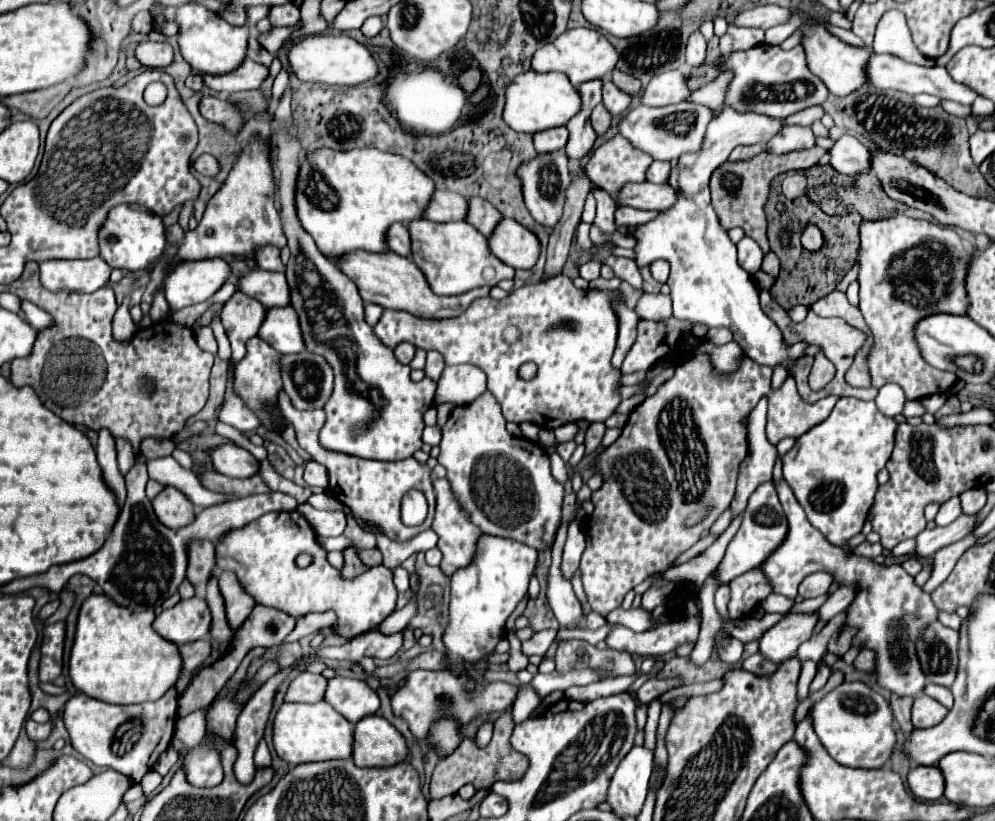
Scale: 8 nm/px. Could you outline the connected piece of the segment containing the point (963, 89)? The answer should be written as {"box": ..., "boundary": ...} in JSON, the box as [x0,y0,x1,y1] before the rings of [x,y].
{"box":[865,52,977,104],"boundary":[[[871,52],[869,60],[867,60],[867,66],[865,66],[865,76],[869,78],[869,84],[875,86],[875,88],[883,88],[883,90],[893,88],[893,90],[907,92],[911,96],[915,96],[915,94],[933,94],[933,96],[955,100],[955,102],[961,102],[961,104],[973,104],[973,100],[977,98],[977,92],[969,90],[967,86],[961,86],[961,84],[953,82],[943,66],[923,68],[923,66],[917,66],[917,64],[903,62],[895,56],[889,56],[889,54]]]}

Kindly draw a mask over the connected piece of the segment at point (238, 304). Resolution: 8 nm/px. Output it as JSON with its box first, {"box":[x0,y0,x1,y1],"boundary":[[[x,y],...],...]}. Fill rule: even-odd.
{"box":[221,292,265,362],"boundary":[[[235,292],[221,308],[221,324],[227,332],[233,350],[233,362],[243,358],[243,348],[253,338],[265,318],[265,306],[247,294]]]}

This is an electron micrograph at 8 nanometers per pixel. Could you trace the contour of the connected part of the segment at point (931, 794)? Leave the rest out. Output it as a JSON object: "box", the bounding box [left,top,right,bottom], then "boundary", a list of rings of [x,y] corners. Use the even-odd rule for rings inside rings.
{"box":[907,766,945,800],"boundary":[[[917,766],[907,776],[909,790],[919,800],[939,800],[945,790],[945,780],[935,766]]]}

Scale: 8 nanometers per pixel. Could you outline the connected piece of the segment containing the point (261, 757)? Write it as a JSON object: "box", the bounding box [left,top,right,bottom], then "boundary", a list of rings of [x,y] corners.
{"box":[255,740,271,768],"boundary":[[[261,740],[261,744],[257,746],[255,766],[257,766],[257,768],[269,768],[269,766],[271,766],[271,754],[269,754],[269,748],[267,748],[265,740]]]}

